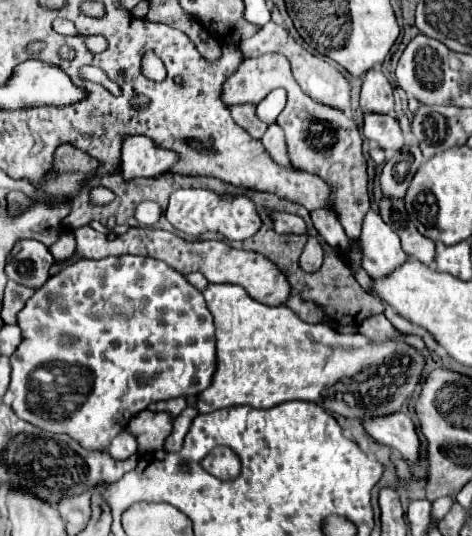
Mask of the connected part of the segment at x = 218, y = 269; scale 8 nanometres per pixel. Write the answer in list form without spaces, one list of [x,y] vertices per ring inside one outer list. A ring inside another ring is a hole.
[[[81,226],[73,230],[77,238],[77,252],[83,254],[83,258],[105,258],[105,256],[121,256],[121,254],[139,254],[139,256],[151,256],[157,260],[167,262],[175,270],[183,274],[191,272],[203,272],[209,282],[231,282],[237,286],[243,286],[255,300],[267,304],[267,306],[283,306],[291,294],[291,284],[279,268],[265,258],[263,254],[257,252],[245,252],[231,248],[223,242],[213,242],[213,240],[183,240],[173,232],[167,230],[157,230],[157,228],[131,228],[129,232],[117,236],[117,238],[107,238],[101,232],[95,232],[89,226]]]

